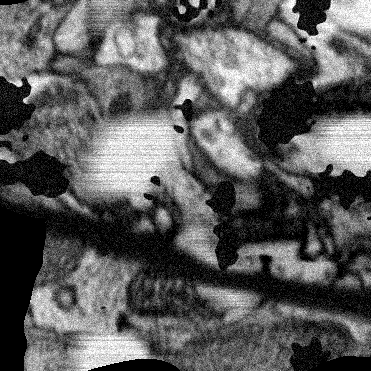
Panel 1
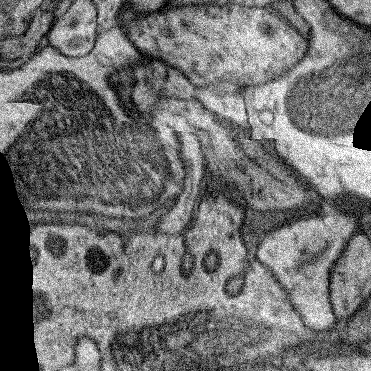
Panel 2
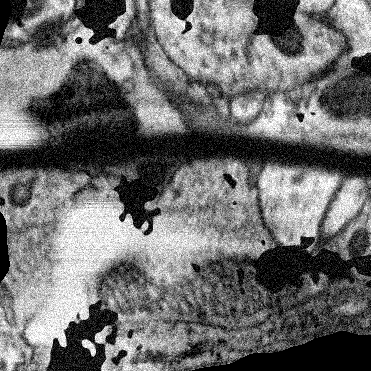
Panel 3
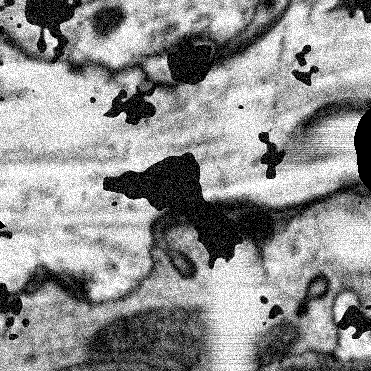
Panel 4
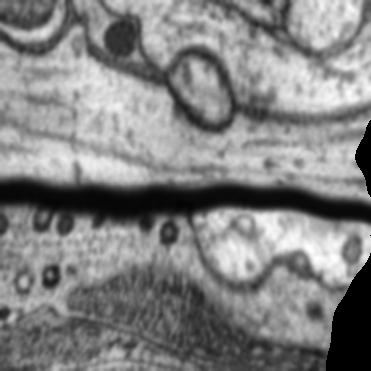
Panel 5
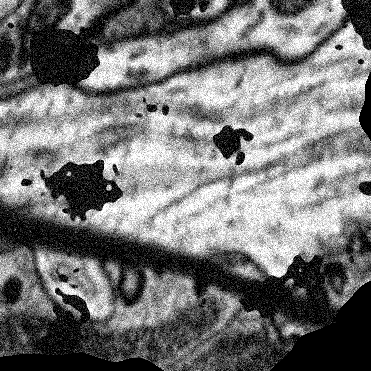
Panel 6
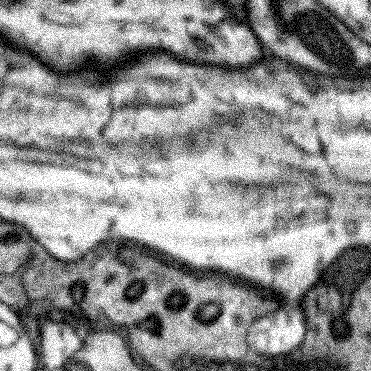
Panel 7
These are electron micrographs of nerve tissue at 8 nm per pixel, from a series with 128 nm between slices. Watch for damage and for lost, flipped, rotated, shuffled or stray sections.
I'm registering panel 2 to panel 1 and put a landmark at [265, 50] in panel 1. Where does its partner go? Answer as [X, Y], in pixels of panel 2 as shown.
[255, 31]

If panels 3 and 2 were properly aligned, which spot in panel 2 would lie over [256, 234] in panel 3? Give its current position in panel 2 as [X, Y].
[262, 294]

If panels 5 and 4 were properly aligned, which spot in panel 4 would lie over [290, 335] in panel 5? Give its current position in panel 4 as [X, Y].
[43, 344]

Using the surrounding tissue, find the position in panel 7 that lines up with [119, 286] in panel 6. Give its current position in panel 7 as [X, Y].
[250, 322]

